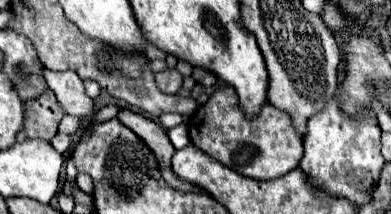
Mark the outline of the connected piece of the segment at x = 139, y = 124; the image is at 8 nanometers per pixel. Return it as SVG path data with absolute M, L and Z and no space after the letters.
M121 108L117 118L119 118L121 124L131 128L147 144L147 148L151 148L151 152L155 154L155 160L159 164L159 172L171 188L177 188L177 190L183 190L183 192L203 192L201 188L197 188L197 186L193 186L193 184L189 184L181 178L177 180L177 176L171 172L171 158L175 154L175 148L169 142L167 132L159 124L155 124L153 120L147 120L145 116L131 112L127 108Z

